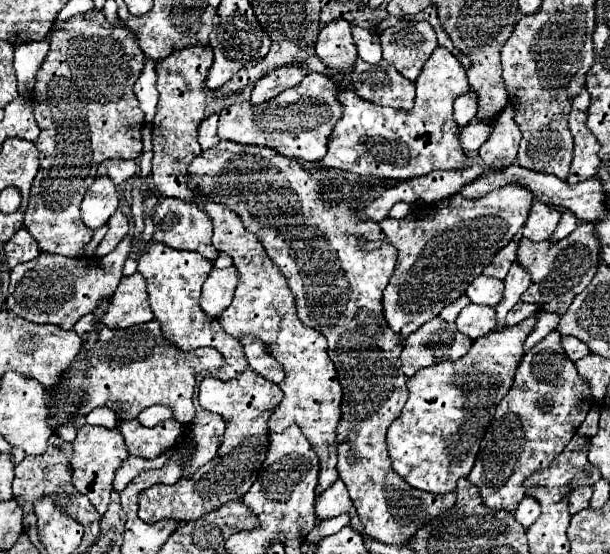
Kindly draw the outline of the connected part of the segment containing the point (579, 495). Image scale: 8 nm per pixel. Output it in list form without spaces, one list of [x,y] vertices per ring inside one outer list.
[[[579,486],[579,488],[571,490],[571,494],[569,494],[569,514],[577,514],[579,510],[587,508],[589,498],[591,498],[591,486]]]

